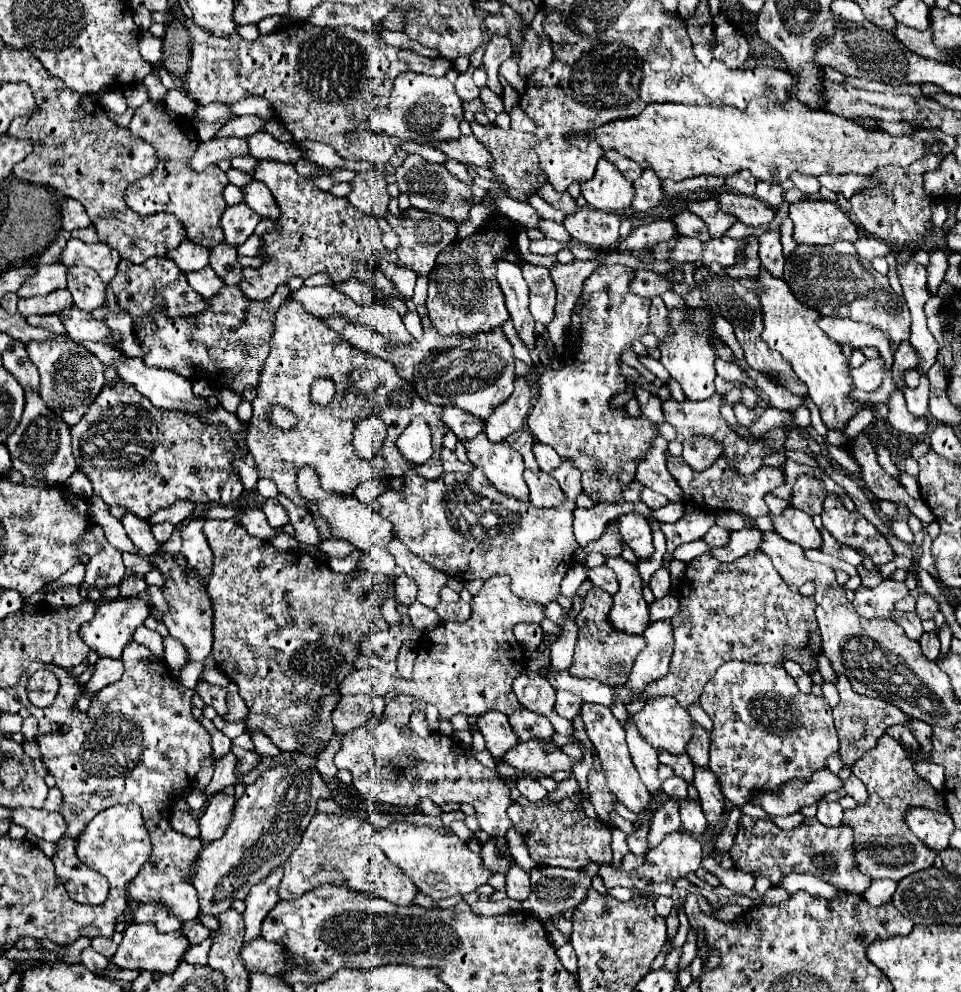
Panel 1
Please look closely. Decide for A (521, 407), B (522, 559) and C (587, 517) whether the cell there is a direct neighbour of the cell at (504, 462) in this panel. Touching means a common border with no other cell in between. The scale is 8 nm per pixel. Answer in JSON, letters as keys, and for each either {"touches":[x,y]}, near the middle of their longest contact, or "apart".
{"A":{"touches":[491,440]},"B":{"touches":[496,487]},"C":"apart"}

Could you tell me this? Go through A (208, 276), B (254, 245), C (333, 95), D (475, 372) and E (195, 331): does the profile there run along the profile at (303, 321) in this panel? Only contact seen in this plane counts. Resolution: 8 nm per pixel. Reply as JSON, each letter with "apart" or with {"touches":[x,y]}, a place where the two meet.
{"A":"apart","B":"apart","C":"apart","D":{"touches":[381,359]},"E":{"touches":[268,342]}}

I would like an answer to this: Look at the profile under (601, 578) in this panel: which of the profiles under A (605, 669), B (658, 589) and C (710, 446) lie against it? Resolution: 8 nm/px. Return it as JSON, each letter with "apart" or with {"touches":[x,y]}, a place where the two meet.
{"A":{"touches":[604,591]},"B":"apart","C":"apart"}

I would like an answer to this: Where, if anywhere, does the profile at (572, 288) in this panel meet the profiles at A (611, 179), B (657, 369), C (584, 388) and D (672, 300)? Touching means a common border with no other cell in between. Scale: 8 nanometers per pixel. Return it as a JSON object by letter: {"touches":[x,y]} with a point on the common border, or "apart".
{"A":"apart","B":"apart","C":{"touches":[585,282]},"D":"apart"}

